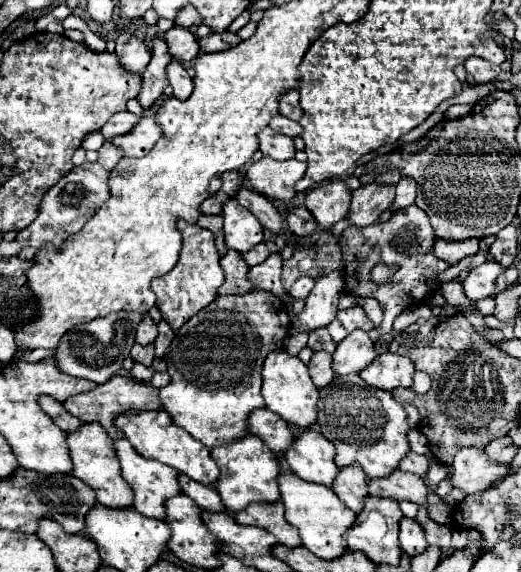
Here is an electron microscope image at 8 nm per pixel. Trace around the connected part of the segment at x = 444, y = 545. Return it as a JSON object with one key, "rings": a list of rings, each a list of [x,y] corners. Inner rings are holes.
{"rings":[[[420,506],[420,512],[418,512],[418,518],[416,518],[422,526],[424,526],[424,534],[426,534],[426,540],[430,546],[438,546],[440,552],[444,552],[444,556],[450,556],[456,548],[452,546],[452,532],[448,526],[440,526],[436,522],[432,522],[426,514],[426,508]]]}

